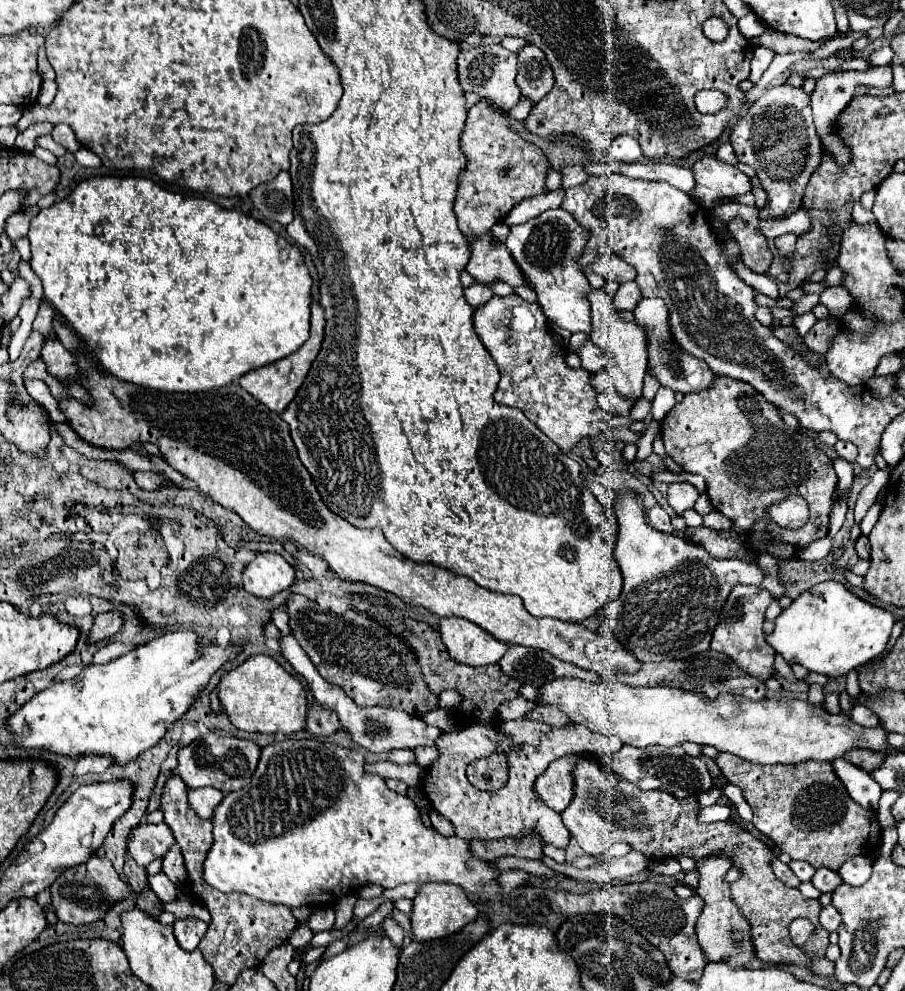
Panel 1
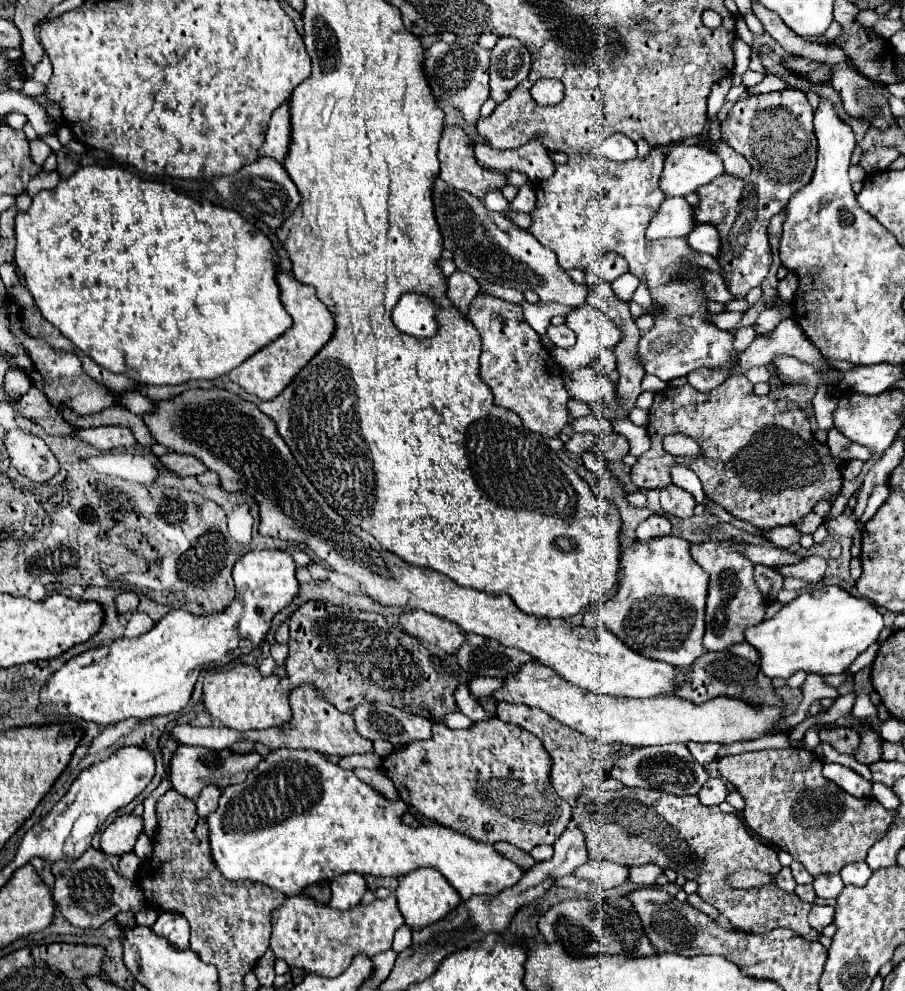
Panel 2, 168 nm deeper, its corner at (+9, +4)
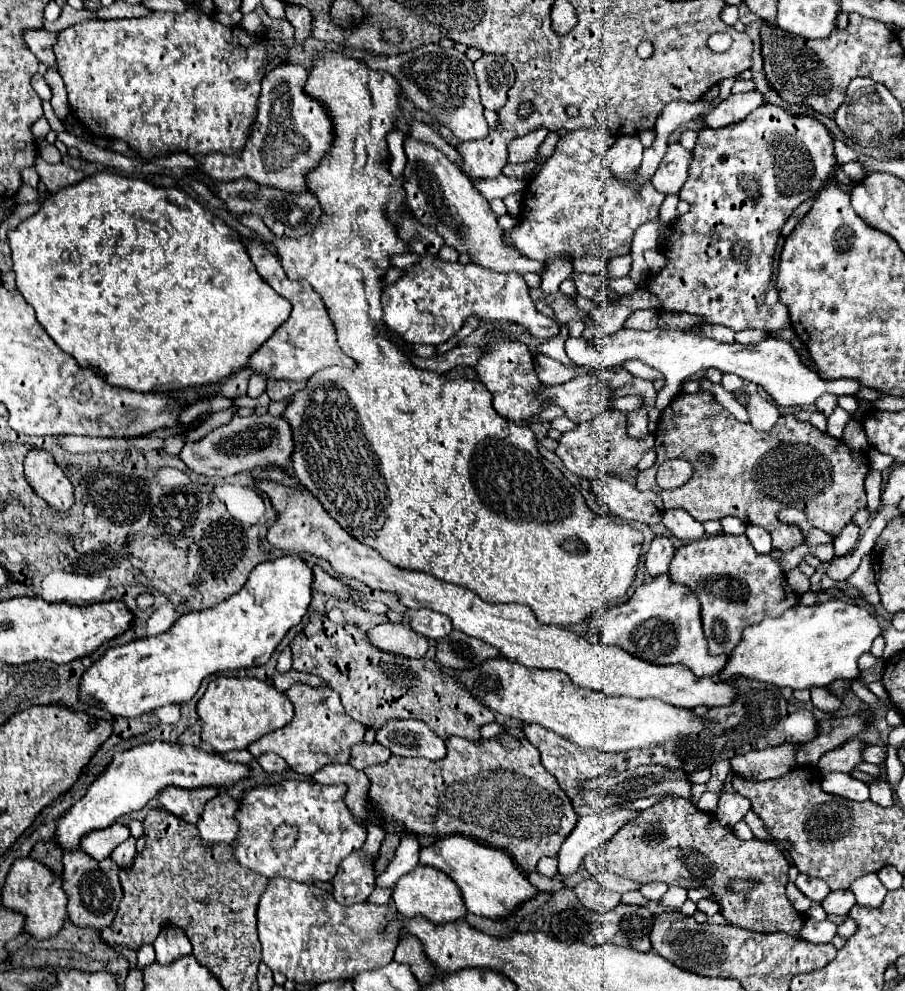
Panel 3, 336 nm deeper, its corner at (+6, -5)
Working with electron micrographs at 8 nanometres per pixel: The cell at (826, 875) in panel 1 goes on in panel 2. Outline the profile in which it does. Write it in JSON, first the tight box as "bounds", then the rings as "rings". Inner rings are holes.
{"bounds":[812,874,844,898],"rings":[[[832,874],[832,876],[816,876],[812,886],[816,890],[816,896],[820,896],[820,898],[836,898],[840,894],[844,882],[842,882],[842,878],[838,874]]]}

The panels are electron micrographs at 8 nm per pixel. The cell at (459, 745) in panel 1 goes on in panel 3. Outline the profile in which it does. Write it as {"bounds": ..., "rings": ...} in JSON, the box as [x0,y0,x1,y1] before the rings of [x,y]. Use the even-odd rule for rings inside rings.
{"bounds":[365,735,579,873],"rings":[[[511,735],[481,741],[449,737],[445,759],[429,761],[391,755],[387,763],[367,767],[365,775],[371,781],[369,801],[377,805],[383,819],[395,819],[405,831],[415,835],[463,835],[477,839],[509,853],[527,873],[535,871],[541,857],[557,857],[561,843],[569,837],[579,819],[573,811],[571,799],[563,793],[557,779],[541,765],[539,749],[527,739],[521,741]]]}

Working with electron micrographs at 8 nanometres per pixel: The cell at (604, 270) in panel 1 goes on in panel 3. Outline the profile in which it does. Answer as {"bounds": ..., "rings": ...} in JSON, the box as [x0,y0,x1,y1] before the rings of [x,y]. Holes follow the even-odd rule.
{"bounds":[607,255,631,277],"rings":[[[631,255],[627,257],[613,257],[609,261],[609,269],[607,269],[607,275],[611,277],[625,277],[631,269]]]}

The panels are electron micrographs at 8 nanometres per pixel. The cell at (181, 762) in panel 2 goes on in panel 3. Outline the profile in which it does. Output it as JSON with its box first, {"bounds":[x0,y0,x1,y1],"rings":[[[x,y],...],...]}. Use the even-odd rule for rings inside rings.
{"bounds":[159,787,219,825],"rings":[[[167,787],[159,797],[159,805],[167,813],[171,813],[175,817],[181,817],[183,821],[195,825],[199,821],[201,813],[203,813],[205,803],[209,799],[213,799],[217,793],[219,791],[213,789],[213,787],[193,789],[193,791],[179,789],[179,787]]]}

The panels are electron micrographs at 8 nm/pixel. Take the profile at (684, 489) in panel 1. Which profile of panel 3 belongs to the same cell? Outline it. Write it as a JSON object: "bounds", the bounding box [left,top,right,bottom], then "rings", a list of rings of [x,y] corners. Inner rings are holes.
{"bounds":[663,509,705,541],"rings":[[[671,509],[663,513],[663,525],[681,541],[693,541],[703,537],[705,529],[699,521],[689,517],[687,511],[683,509]]]}

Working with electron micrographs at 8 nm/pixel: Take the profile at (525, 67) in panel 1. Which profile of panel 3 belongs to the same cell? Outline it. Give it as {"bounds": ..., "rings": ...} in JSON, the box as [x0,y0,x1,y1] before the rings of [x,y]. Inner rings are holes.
{"bounds":[473,55,515,111],"rings":[[[483,55],[473,63],[479,95],[485,109],[499,111],[507,101],[507,91],[515,81],[513,65],[501,55]]]}

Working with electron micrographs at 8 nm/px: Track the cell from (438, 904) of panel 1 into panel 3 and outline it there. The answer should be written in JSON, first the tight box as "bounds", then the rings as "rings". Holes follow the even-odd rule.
{"bounds":[393,865,467,923],"rings":[[[417,865],[413,871],[405,873],[393,887],[393,901],[397,911],[403,917],[415,917],[415,915],[423,915],[433,923],[449,923],[449,921],[457,921],[463,919],[467,915],[463,897],[459,893],[459,887],[455,885],[455,881],[445,875],[443,871],[435,869],[435,867],[427,867],[427,865]]]}

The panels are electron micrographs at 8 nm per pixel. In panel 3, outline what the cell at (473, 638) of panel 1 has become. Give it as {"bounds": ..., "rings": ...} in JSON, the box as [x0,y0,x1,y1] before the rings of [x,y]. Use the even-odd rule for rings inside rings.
{"bounds":[365,623,429,659],"rings":[[[381,623],[369,629],[365,635],[369,645],[375,645],[375,649],[383,649],[385,653],[395,653],[411,659],[421,659],[429,647],[427,637],[415,633],[403,623]]]}

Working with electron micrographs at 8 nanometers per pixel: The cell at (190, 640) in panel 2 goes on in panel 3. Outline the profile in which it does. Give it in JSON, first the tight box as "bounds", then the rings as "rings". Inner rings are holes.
{"bounds":[79,555,313,717],"rings":[[[285,555],[273,561],[259,563],[243,589],[219,605],[203,611],[191,611],[181,615],[181,619],[167,629],[161,635],[153,637],[143,637],[137,641],[131,641],[121,647],[111,647],[101,659],[97,659],[81,677],[81,689],[79,689],[79,699],[83,703],[99,705],[107,709],[111,715],[121,715],[121,717],[141,717],[143,713],[155,711],[161,705],[167,703],[185,703],[189,701],[201,681],[213,673],[221,671],[235,671],[235,669],[245,669],[253,665],[265,665],[271,657],[271,653],[277,649],[285,633],[299,625],[303,615],[309,609],[311,603],[311,585],[313,585],[313,571],[309,565],[299,557],[299,555]]]}

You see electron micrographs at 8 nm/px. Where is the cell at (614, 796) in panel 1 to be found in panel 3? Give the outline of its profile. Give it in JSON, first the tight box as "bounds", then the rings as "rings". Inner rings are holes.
{"bounds":[583,797,805,937],"rings":[[[667,797],[651,809],[641,811],[583,861],[591,877],[609,871],[637,883],[663,881],[687,889],[701,885],[709,887],[717,895],[721,915],[727,919],[727,923],[749,931],[785,931],[793,937],[799,937],[799,931],[805,923],[785,895],[789,863],[777,845],[759,839],[741,841],[733,829],[719,825],[715,815],[695,809],[687,799],[681,797]],[[731,879],[753,881],[757,887],[747,895],[735,893],[729,887]]]}

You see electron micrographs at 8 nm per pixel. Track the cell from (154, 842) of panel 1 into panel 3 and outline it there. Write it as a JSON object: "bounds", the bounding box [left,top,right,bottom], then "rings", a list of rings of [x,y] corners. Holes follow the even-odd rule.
{"bounds":[79,823,129,861],"rings":[[[113,823],[107,829],[97,829],[83,835],[79,845],[87,855],[91,855],[97,861],[103,861],[125,839],[129,839],[129,829],[121,823]]]}

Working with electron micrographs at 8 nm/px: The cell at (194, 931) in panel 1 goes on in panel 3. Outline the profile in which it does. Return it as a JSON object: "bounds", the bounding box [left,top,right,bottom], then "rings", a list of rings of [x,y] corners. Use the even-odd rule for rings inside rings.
{"bounds":[153,925,191,965],"rings":[[[167,925],[159,937],[153,943],[155,953],[157,953],[157,961],[159,965],[167,965],[173,963],[185,955],[191,953],[191,943],[187,939],[187,935],[181,929],[175,929],[171,925]]]}

